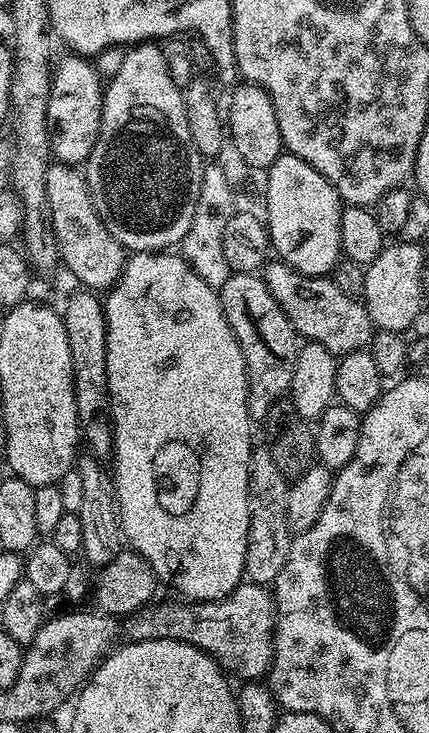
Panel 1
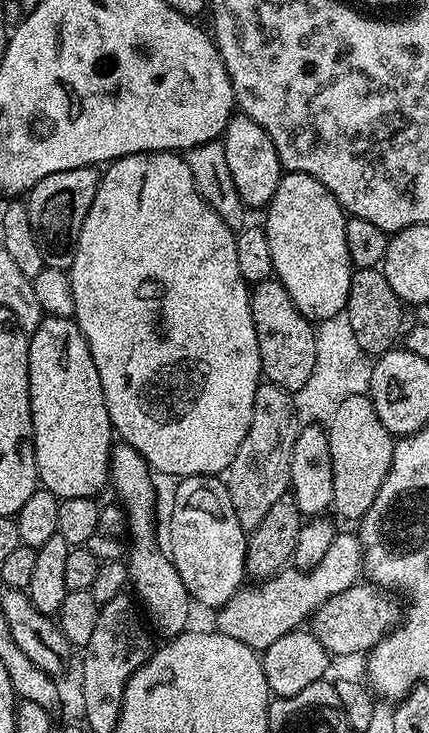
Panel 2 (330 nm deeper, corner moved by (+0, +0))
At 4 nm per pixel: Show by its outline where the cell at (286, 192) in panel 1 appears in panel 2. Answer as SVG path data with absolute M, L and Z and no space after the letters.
M285 171L278 182L278 190L274 190L274 198L266 209L268 217L262 221L266 238L270 238L270 258L274 258L274 276L286 286L290 298L294 298L294 306L307 320L319 322L343 313L348 307L350 282L353 266L350 254L346 250L346 213L340 203L318 182L318 178L310 178L310 174Z

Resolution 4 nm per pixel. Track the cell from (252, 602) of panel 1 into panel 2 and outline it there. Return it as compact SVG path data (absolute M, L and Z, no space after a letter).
M357 582L354 586L350 586L350 590L342 590L342 594L334 594L334 598L330 598L326 602L322 602L322 606L318 606L315 616L311 617L310 630L333 657L356 656L359 652L367 654L386 633L396 627L401 619L402 608L399 608L388 596L391 595L385 589L371 582Z

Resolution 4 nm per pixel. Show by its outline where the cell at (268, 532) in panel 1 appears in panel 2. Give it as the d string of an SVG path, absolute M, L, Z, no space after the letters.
M261 383L254 394L254 414L250 418L250 430L238 446L238 454L230 462L223 477L224 485L230 490L230 502L238 514L238 522L245 533L252 533L266 518L270 506L278 502L290 488L290 462L292 447L298 431L298 423L293 393L278 387L276 384Z

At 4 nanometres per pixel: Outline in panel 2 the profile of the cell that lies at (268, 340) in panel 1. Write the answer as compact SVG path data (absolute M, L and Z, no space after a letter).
M278 279L264 280L250 292L250 310L254 318L254 330L258 334L258 354L263 379L294 393L306 385L314 370L315 327L294 306L294 298Z

